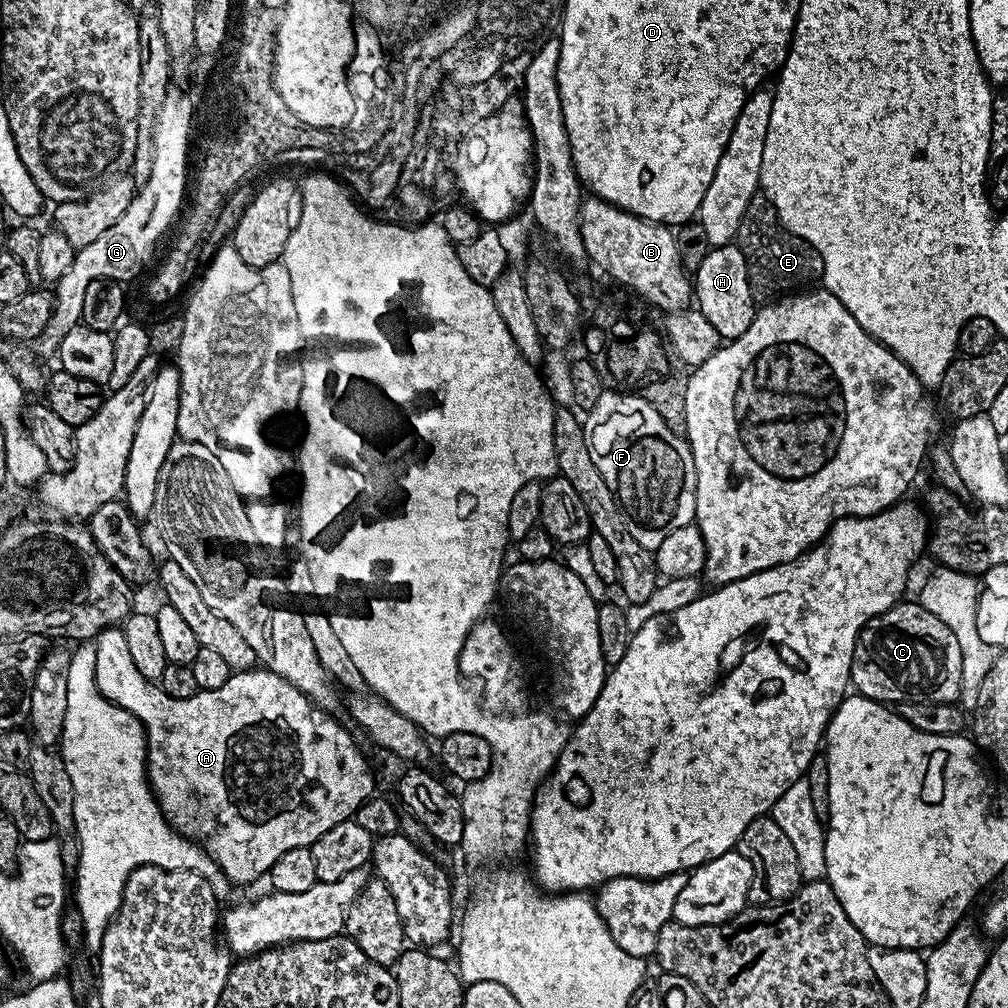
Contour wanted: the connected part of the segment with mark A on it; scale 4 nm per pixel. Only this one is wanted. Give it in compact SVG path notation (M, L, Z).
M123 627L107 628L103 634L95 637L96 646L96 689L111 704L124 708L134 718L140 720L148 737L148 782L156 800L160 804L166 822L175 832L188 840L195 840L205 852L215 860L216 865L224 872L224 877L233 885L252 884L259 876L267 877L272 870L272 861L282 858L286 850L311 848L326 830L334 830L336 823L355 817L357 810L377 791L376 780L372 777L372 768L366 757L360 753L356 740L335 719L335 715L326 713L317 704L312 703L302 690L295 688L286 678L268 671L263 666L256 666L251 671L237 671L218 690L201 690L194 698L170 698L155 680L142 678L138 666L130 658Z

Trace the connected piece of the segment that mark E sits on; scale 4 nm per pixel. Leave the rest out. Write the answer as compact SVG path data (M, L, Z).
M758 194L746 206L746 214L742 214L742 226L738 226L738 234L735 243L742 250L746 258L746 270L750 278L750 290L752 298L757 302L771 302L777 298L783 298L789 294L799 293L821 279L824 274L824 259L818 254L816 245L806 242L798 234L794 234L791 228L787 228L778 218L778 210L766 199L763 194Z

